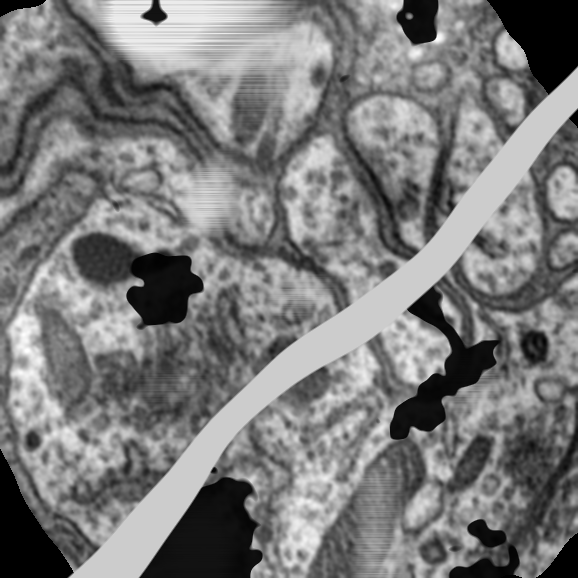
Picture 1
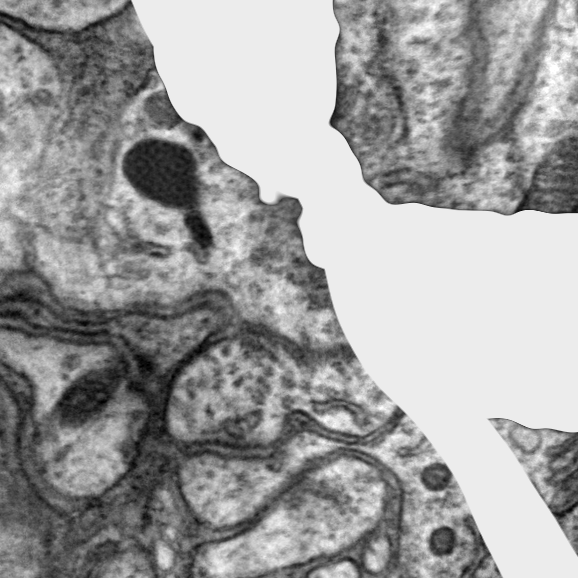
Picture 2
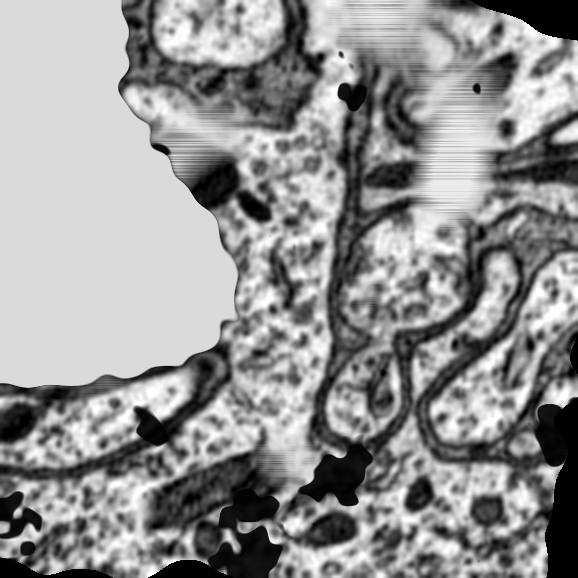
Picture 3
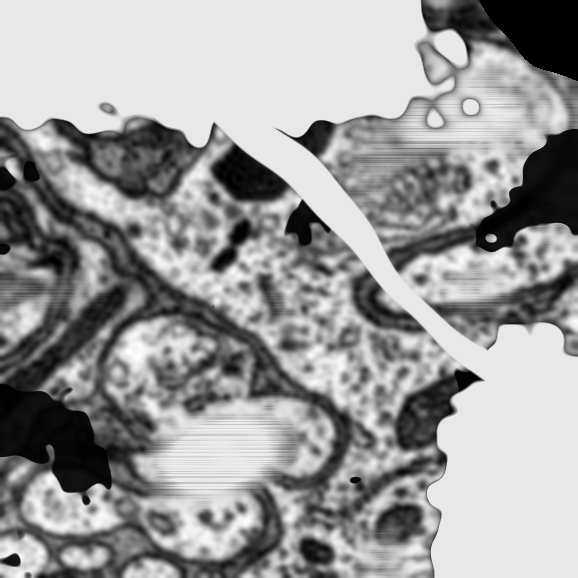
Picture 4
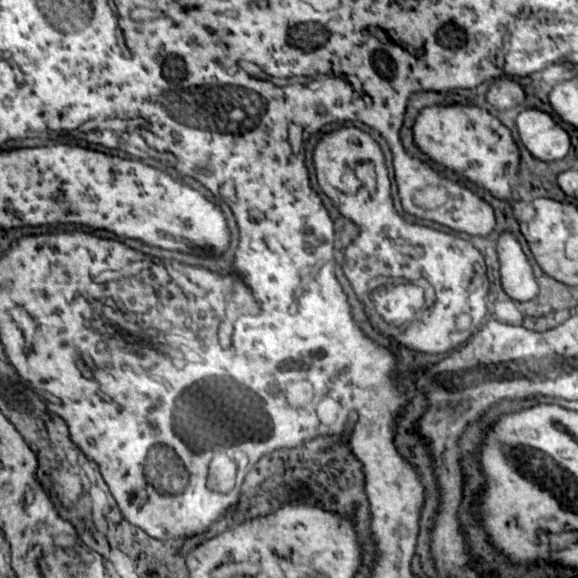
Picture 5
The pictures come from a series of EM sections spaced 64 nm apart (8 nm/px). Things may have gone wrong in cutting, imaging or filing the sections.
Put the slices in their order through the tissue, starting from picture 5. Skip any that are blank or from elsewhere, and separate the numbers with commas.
5, 4, 3, 2, 1

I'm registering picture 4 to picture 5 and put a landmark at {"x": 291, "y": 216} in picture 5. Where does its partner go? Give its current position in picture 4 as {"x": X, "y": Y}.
{"x": 321, "y": 359}

